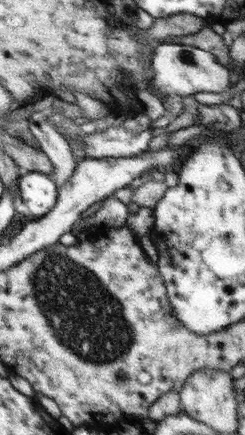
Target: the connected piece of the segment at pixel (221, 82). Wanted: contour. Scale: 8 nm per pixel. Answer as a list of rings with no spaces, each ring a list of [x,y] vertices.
[[[159,44],[153,50],[152,71],[156,92],[164,96],[186,97],[200,92],[222,93],[229,89],[229,68],[216,62],[211,52],[177,44]]]

